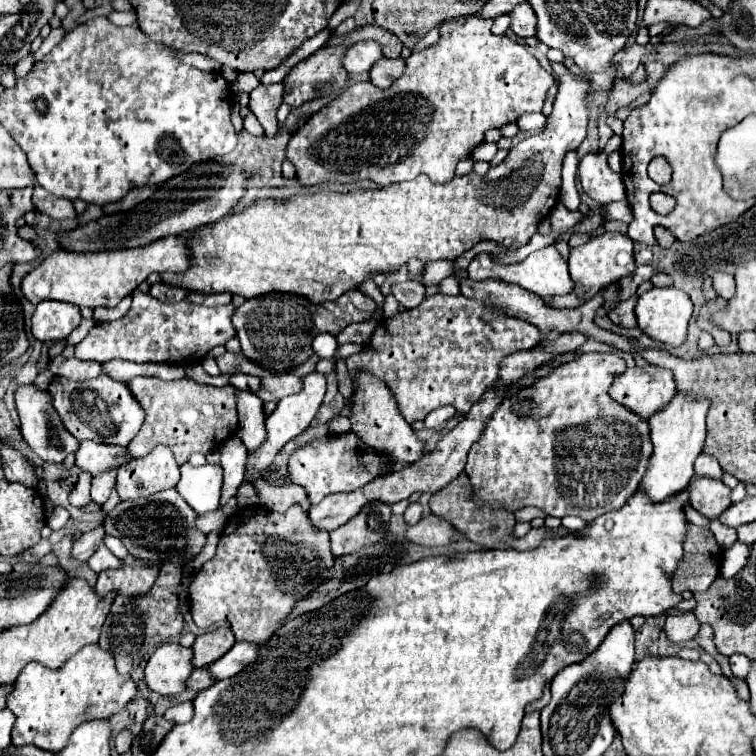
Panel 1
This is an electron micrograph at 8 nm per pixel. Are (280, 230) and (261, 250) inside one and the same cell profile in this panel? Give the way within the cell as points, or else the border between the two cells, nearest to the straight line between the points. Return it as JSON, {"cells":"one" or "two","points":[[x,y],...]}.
{"cells":"one","points":[[274,243]]}

